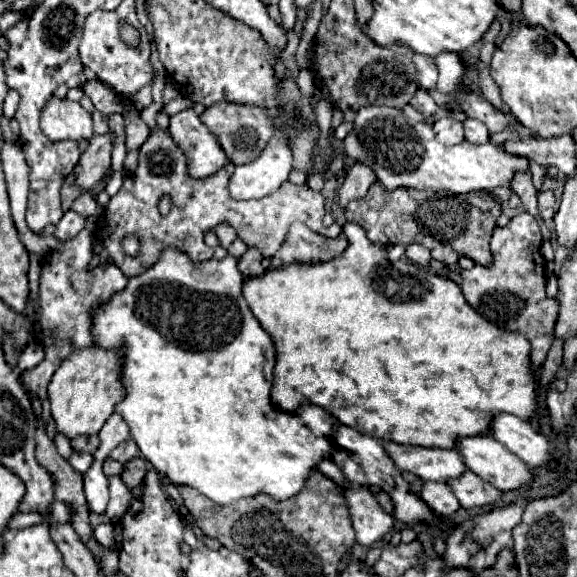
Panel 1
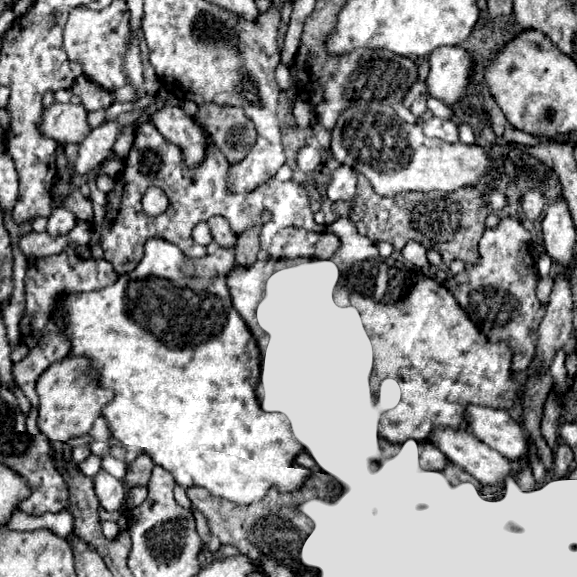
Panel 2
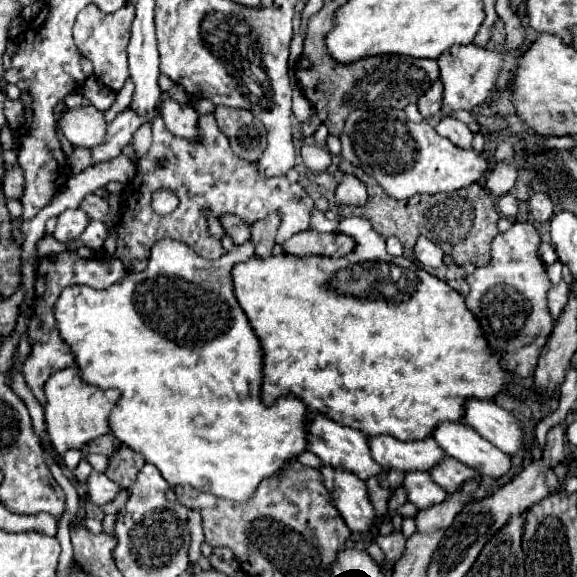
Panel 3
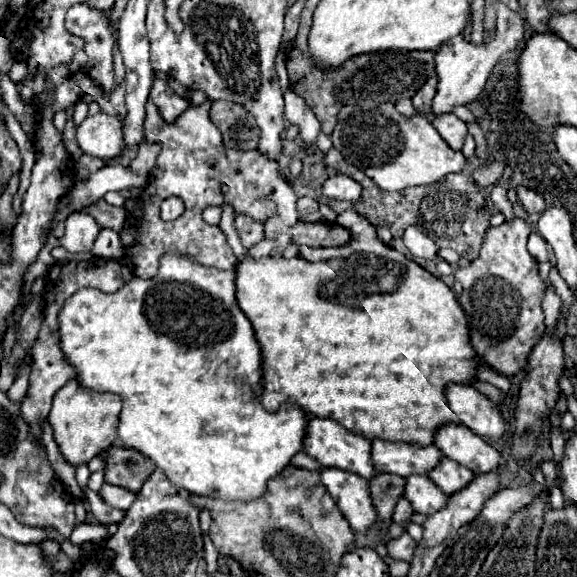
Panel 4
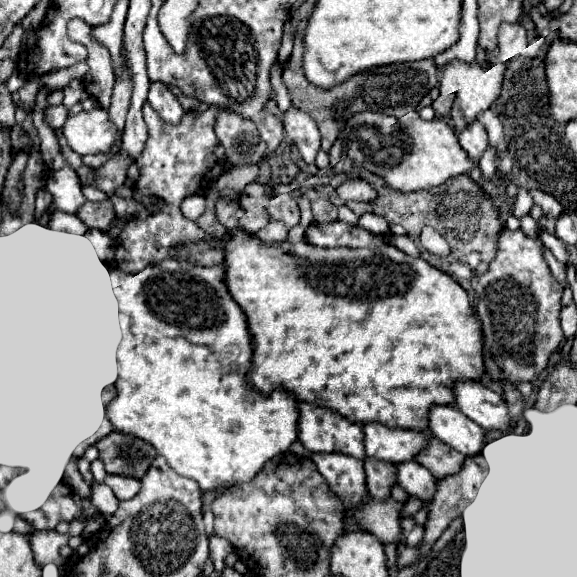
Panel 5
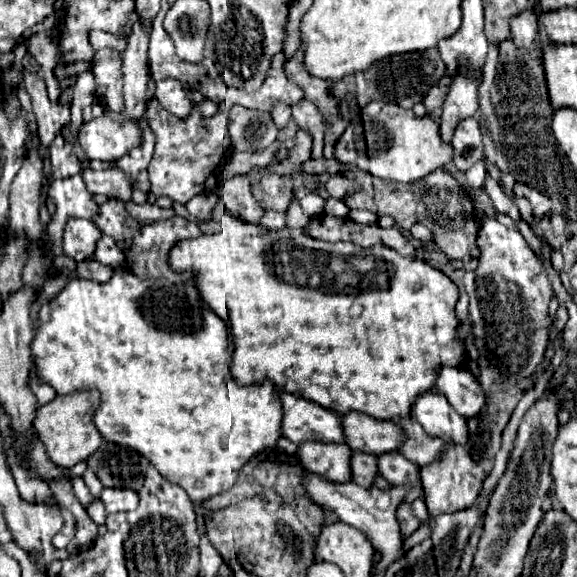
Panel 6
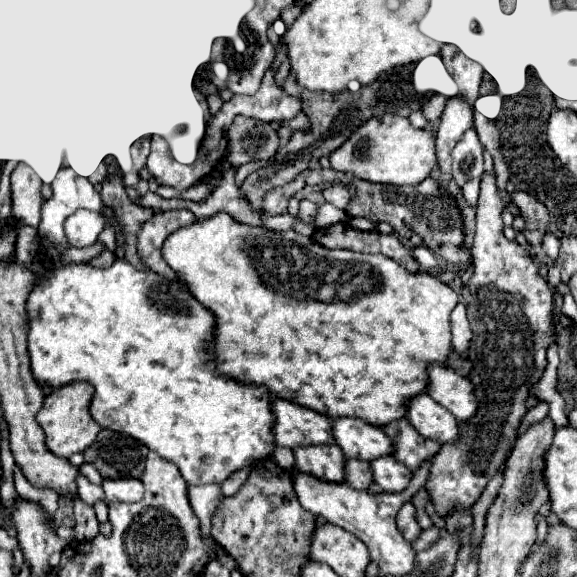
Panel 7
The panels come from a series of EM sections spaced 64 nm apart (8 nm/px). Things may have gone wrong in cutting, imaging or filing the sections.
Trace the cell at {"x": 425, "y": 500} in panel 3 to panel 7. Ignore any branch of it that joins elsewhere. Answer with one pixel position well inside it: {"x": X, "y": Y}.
{"x": 392, "y": 477}

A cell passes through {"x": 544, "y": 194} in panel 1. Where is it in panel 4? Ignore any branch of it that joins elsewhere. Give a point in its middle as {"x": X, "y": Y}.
{"x": 532, "y": 203}

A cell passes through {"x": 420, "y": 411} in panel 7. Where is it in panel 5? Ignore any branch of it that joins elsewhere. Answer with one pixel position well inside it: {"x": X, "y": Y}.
{"x": 447, "y": 423}

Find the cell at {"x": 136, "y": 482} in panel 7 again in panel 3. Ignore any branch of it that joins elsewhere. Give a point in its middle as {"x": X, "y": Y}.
{"x": 102, "y": 490}

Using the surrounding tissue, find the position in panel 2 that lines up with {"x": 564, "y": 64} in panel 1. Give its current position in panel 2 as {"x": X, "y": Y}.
{"x": 553, "y": 63}

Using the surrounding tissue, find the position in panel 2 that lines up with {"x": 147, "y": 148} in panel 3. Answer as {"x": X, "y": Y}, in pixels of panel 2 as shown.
{"x": 136, "y": 147}

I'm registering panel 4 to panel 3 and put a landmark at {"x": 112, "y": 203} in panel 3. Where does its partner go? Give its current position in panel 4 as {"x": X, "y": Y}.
{"x": 121, "y": 210}

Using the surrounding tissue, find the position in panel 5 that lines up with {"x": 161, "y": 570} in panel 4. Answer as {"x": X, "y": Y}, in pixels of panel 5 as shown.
{"x": 161, "y": 559}

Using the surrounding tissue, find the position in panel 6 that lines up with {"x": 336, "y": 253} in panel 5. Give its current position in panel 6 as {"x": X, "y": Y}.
{"x": 327, "y": 248}

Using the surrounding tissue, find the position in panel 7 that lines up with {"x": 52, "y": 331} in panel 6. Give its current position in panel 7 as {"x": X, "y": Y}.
{"x": 52, "y": 322}

